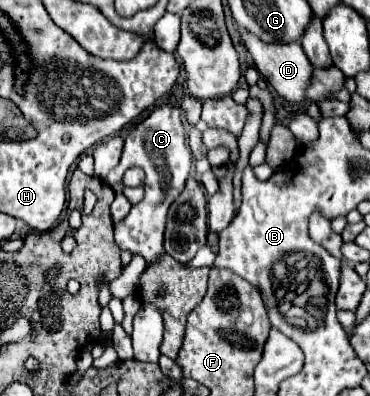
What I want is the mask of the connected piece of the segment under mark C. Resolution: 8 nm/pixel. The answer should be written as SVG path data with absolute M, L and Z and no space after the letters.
M174 105L156 107L132 133L126 137L124 151L120 163L106 175L106 183L114 185L122 181L122 175L128 167L142 167L146 173L146 197L132 206L130 214L114 225L114 237L120 249L128 249L130 253L140 253L150 263L158 253L162 253L162 235L166 225L166 213L176 195L180 195L186 177L190 175L190 147L186 147L186 129L180 119L180 109Z

